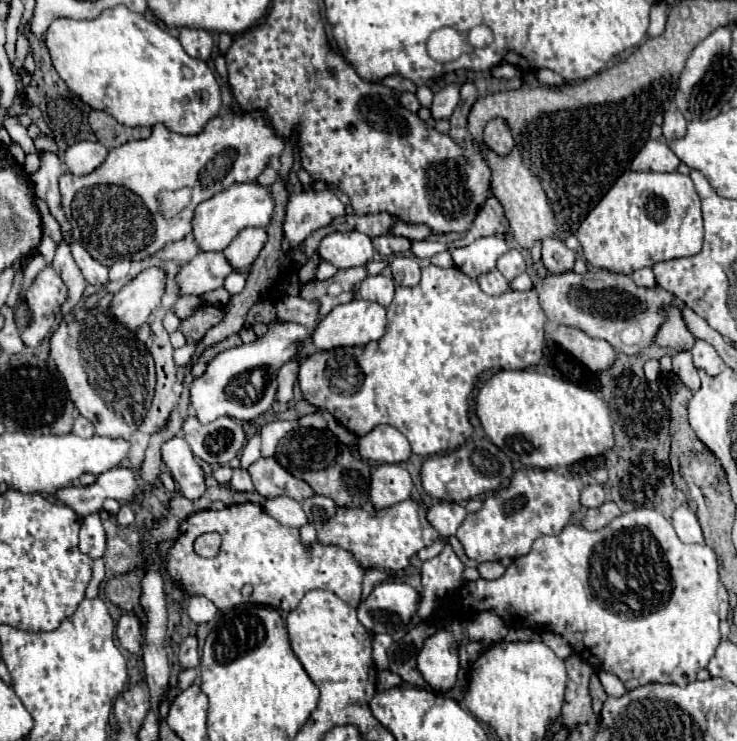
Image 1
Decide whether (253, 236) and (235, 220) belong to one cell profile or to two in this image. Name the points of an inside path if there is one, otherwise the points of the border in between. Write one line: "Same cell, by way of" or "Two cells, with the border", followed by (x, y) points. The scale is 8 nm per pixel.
Two cells, with the border (223, 252), (243, 229), (247, 227), (266, 228)

